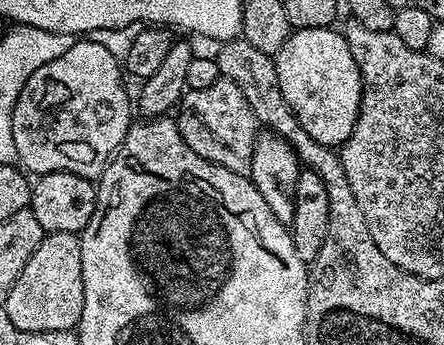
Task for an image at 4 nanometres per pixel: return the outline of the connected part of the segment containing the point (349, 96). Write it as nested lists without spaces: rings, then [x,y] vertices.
[[[337,27],[300,28],[291,31],[284,46],[274,57],[276,78],[280,78],[280,94],[300,122],[300,126],[316,142],[341,146],[352,134],[360,114],[362,79],[352,58],[345,35]]]

